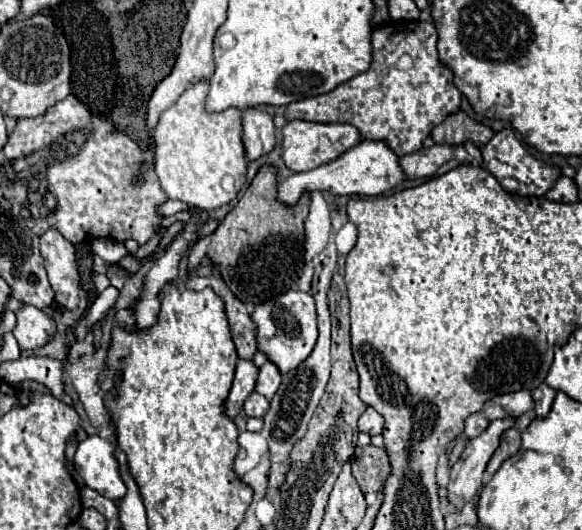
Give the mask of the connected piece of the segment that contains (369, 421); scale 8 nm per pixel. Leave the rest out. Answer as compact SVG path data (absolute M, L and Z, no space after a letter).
M367 407L365 411L363 411L363 415L359 417L359 431L361 433L367 433L367 435L379 435L381 431L383 431L383 417L375 411L375 409L371 409L371 407Z

